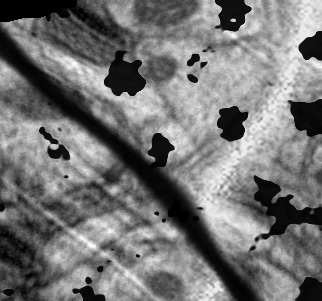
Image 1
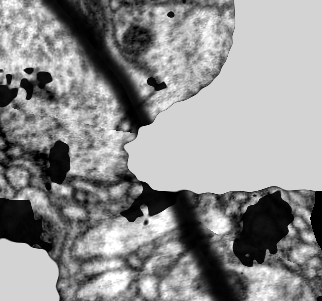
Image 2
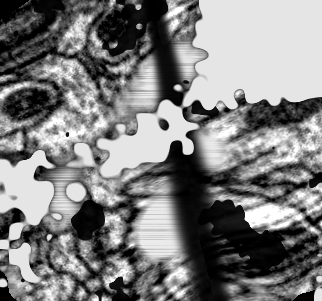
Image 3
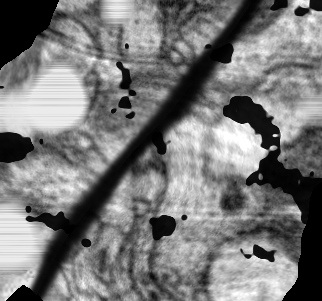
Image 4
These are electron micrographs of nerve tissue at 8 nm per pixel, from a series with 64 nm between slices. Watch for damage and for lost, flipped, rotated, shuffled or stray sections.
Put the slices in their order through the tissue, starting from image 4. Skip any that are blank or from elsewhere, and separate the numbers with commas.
4, 3, 1, 2

